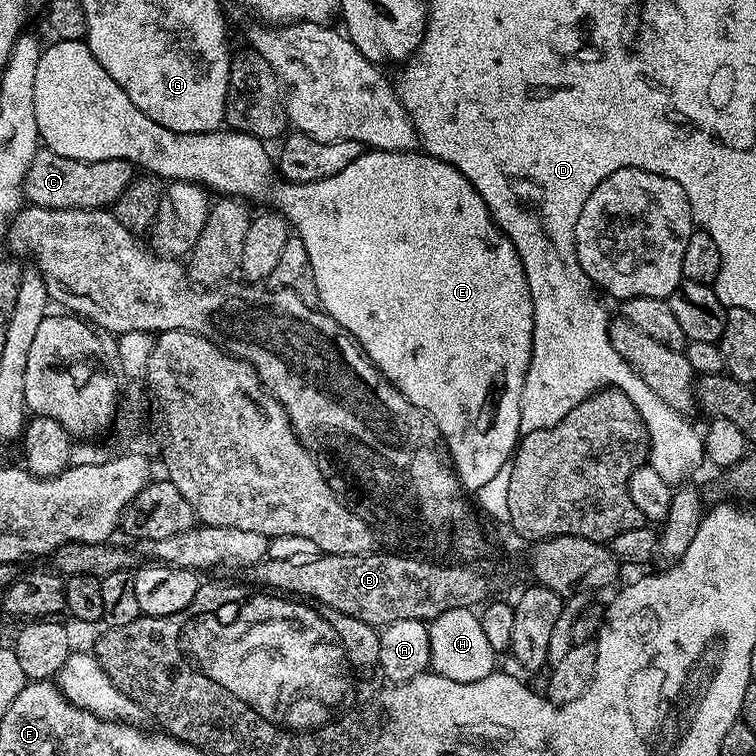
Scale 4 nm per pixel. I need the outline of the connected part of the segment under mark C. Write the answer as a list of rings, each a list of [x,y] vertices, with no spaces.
[[[41,150],[36,153],[36,157],[30,162],[30,168],[26,170],[26,178],[22,185],[22,196],[29,205],[38,208],[103,208],[107,209],[109,206],[115,205],[116,199],[125,192],[134,179],[133,165],[127,164],[124,160],[75,160],[74,158],[62,158],[62,154],[54,154],[47,150]]]

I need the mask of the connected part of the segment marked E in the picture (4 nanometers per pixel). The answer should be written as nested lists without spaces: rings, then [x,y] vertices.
[[[365,150],[346,170],[338,170],[338,174],[330,174],[330,178],[322,178],[305,184],[280,182],[272,200],[279,208],[285,220],[294,229],[295,235],[302,238],[306,246],[306,254],[310,254],[310,266],[314,266],[314,282],[318,282],[320,295],[319,307],[334,318],[352,335],[353,340],[364,349],[372,365],[382,373],[394,387],[414,406],[422,409],[438,426],[443,447],[452,458],[452,467],[457,477],[469,493],[474,494],[486,482],[491,482],[498,470],[509,467],[513,453],[520,440],[520,399],[522,386],[532,361],[532,335],[534,334],[534,306],[530,298],[530,286],[526,282],[526,274],[522,270],[522,262],[518,258],[518,250],[514,250],[514,242],[494,222],[486,202],[478,194],[478,190],[468,181],[453,164],[439,160],[420,150],[410,152],[381,152]]]

